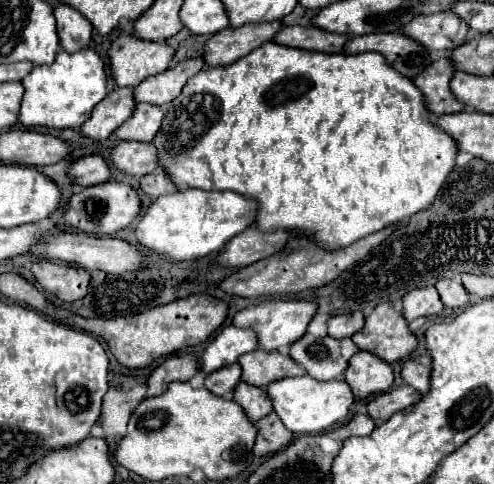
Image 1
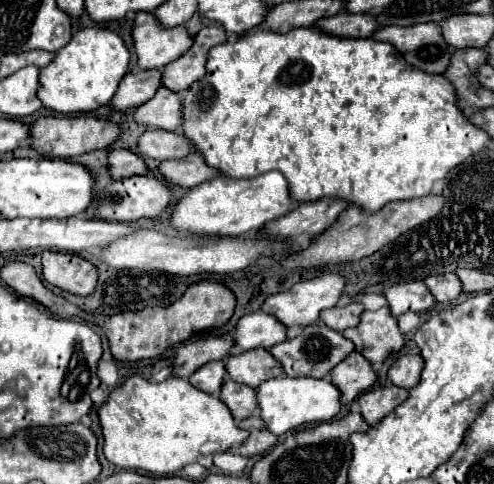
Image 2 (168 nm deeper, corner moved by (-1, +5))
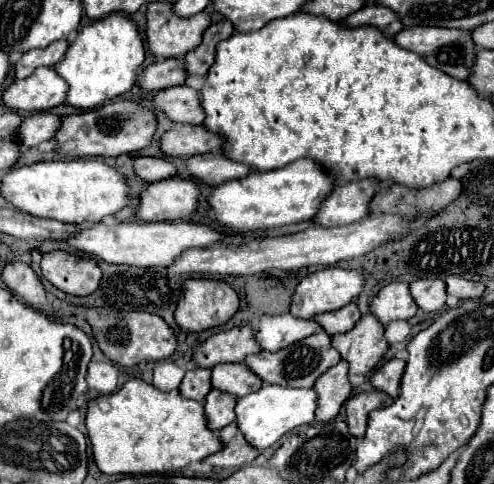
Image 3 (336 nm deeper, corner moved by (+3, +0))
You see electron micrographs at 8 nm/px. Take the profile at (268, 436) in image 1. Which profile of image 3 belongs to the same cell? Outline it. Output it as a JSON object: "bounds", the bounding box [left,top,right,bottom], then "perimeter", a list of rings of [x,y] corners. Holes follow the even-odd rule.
{"bounds":[203,424,259,468],"perimeter":[[[229,424],[225,428],[219,430],[219,438],[223,442],[223,448],[211,456],[207,456],[203,462],[217,466],[217,468],[243,468],[247,464],[251,464],[257,456],[259,450],[255,450],[253,446],[249,446],[243,438],[243,434],[239,432],[239,428],[235,424]]]}

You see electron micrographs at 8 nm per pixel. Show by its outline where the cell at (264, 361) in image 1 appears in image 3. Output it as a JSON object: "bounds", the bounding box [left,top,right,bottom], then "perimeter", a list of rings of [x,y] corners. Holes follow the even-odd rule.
{"bounds":[211,362,263,398],"perimeter":[[[239,362],[239,364],[217,364],[213,368],[211,386],[235,398],[241,398],[245,394],[259,390],[263,382],[257,376],[253,376],[253,372],[249,372],[249,368],[243,362]]]}

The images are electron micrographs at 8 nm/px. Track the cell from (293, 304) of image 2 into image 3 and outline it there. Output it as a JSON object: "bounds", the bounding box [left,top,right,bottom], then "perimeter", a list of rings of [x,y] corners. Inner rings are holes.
{"bounds":[291,268,365,318],"perimeter":[[[325,268],[313,274],[307,274],[295,294],[293,294],[293,304],[291,304],[291,314],[299,316],[299,318],[313,318],[315,314],[321,312],[331,312],[331,310],[339,310],[343,306],[347,306],[353,298],[357,298],[361,294],[365,286],[365,274],[361,270],[345,270],[345,268]]]}

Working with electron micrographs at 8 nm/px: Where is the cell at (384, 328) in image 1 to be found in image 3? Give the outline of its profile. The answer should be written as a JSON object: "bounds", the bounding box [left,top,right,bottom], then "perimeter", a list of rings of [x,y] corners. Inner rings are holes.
{"bounds":[331,314,389,374],"perimeter":[[[371,314],[361,316],[361,320],[349,332],[331,336],[331,344],[341,354],[341,360],[345,360],[349,364],[349,374],[369,374],[379,364],[379,360],[383,358],[383,354],[389,348],[385,342],[385,336],[383,336],[383,324]]]}

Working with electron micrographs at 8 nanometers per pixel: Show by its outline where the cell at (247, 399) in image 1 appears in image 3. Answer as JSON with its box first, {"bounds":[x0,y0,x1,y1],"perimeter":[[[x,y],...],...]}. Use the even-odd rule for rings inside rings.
{"bounds":[205,390,235,430],"perimeter":[[[211,390],[205,396],[205,418],[211,430],[221,430],[223,426],[235,422],[235,396],[229,396],[219,390]]]}

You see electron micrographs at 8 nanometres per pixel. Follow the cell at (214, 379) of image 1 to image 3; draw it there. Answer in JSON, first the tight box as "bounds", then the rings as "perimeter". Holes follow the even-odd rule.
{"bounds":[179,368,211,402],"perimeter":[[[197,368],[185,374],[183,382],[179,384],[179,392],[183,398],[191,398],[197,402],[203,402],[203,398],[211,390],[211,370]]]}

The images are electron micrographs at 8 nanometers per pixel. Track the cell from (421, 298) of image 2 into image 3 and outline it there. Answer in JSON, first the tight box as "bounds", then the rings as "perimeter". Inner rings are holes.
{"bounds":[371,282,417,324],"perimeter":[[[395,282],[387,284],[379,290],[379,296],[375,296],[371,312],[375,318],[379,318],[381,324],[389,324],[391,320],[409,320],[417,312],[417,304],[409,292],[407,282]]]}

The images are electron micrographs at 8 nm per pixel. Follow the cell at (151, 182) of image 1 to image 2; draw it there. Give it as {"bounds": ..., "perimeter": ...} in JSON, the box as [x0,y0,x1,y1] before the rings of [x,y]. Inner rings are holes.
{"bounds":[157,153,219,189],"perimeter":[[[189,153],[183,159],[163,161],[157,167],[157,173],[161,175],[163,181],[177,185],[177,187],[185,187],[185,189],[201,185],[203,181],[209,181],[219,175],[215,169],[205,165],[205,161],[201,159],[199,153]]]}

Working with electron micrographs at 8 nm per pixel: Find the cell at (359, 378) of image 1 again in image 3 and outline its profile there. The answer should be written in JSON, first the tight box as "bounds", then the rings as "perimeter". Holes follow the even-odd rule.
{"bounds":[315,360,351,422],"perimeter":[[[341,360],[337,366],[329,368],[329,372],[321,374],[321,378],[315,384],[315,392],[317,392],[317,412],[315,412],[315,420],[319,422],[329,422],[333,420],[339,410],[341,404],[351,396],[351,384],[347,380],[347,370],[349,366]]]}

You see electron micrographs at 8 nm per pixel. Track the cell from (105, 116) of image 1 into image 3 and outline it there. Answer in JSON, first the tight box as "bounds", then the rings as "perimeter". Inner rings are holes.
{"bounds":[137,58,187,92],"perimeter":[[[163,58],[153,62],[151,66],[147,66],[141,74],[141,78],[137,80],[145,90],[157,92],[169,86],[177,86],[183,84],[187,80],[187,70],[185,70],[185,62],[177,60],[177,58]]]}

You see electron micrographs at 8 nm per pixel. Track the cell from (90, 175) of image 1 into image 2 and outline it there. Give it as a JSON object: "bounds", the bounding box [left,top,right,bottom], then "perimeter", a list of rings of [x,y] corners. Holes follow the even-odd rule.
{"bounds":[107,149,147,179],"perimeter":[[[111,149],[107,155],[107,167],[109,167],[109,173],[113,179],[147,173],[145,161],[139,155],[125,151],[125,149]]]}

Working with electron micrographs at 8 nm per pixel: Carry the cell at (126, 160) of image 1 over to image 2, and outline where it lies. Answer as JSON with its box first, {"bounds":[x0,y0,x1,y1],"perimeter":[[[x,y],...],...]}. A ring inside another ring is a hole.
{"bounds":[137,131,193,161],"perimeter":[[[145,131],[139,141],[137,149],[141,157],[149,157],[155,161],[167,161],[167,159],[181,159],[187,153],[193,151],[191,143],[173,131]]]}

